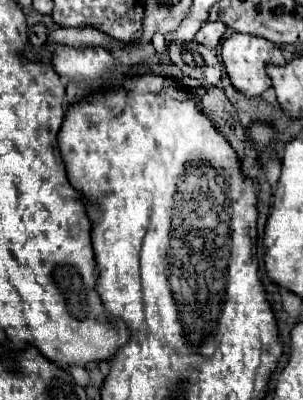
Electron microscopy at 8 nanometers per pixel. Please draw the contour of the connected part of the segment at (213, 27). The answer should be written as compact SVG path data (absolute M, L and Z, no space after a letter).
M205 22L195 36L195 42L215 48L219 44L219 40L223 38L225 30L227 30L227 26L223 22Z

